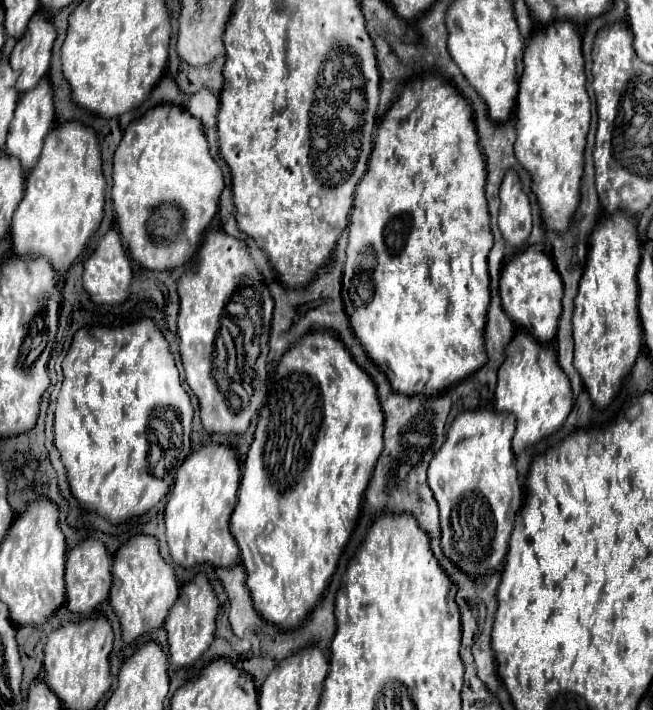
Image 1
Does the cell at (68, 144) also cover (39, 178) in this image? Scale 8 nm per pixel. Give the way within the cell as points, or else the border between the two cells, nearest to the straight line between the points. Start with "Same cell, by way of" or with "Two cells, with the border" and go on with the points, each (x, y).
Same cell, by way of (52, 163)

